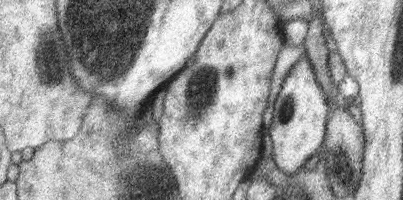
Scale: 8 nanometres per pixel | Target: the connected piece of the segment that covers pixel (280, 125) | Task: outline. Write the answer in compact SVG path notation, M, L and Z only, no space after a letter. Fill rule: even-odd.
M302 57L290 71L285 89L274 105L274 118L270 127L270 135L274 142L274 159L280 169L288 175L296 175L303 171L306 161L326 147L328 125L332 116L332 104L327 92L318 79L314 62Z

